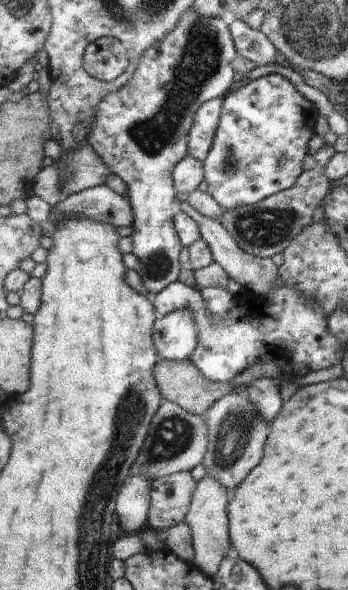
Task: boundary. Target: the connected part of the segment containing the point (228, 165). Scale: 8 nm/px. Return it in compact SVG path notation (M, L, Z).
M270 73L258 77L223 96L221 119L213 138L213 147L205 164L205 177L210 193L226 210L250 206L292 188L305 171L304 158L309 154L309 142L316 135L319 108L302 94L285 76Z

